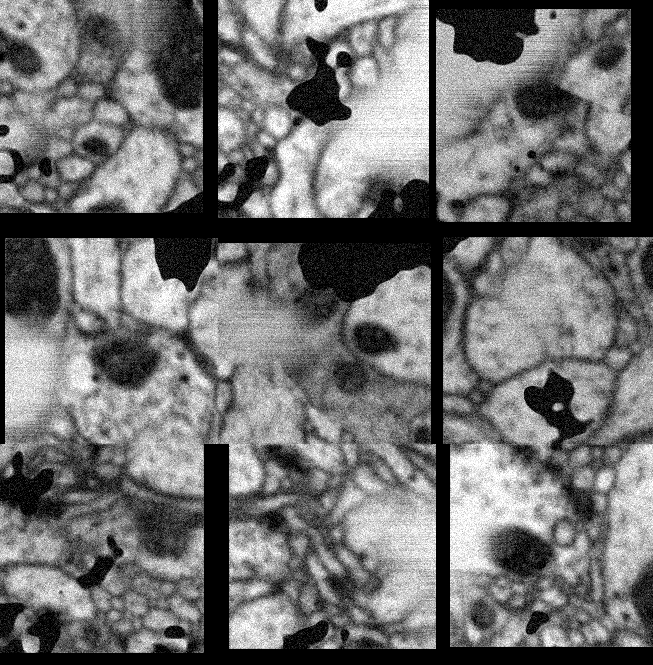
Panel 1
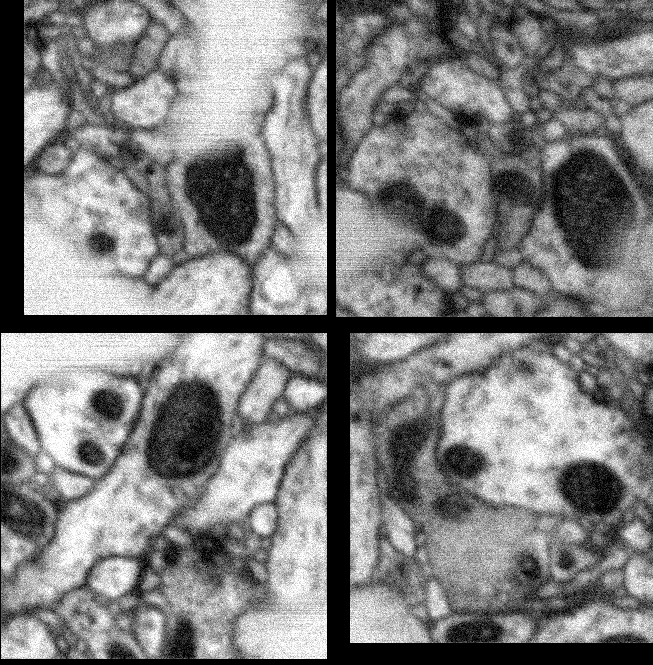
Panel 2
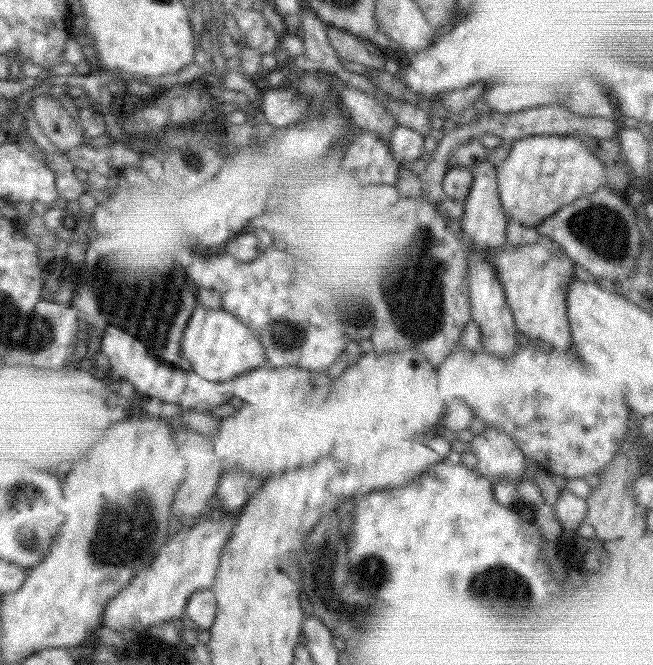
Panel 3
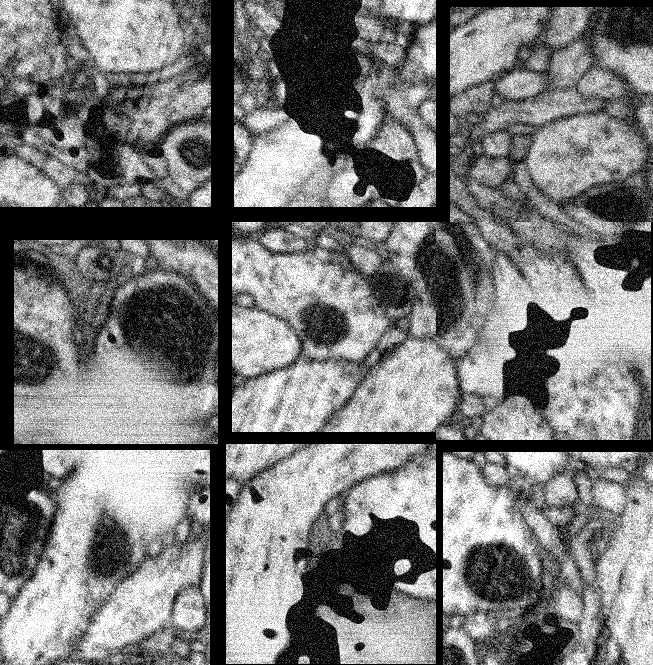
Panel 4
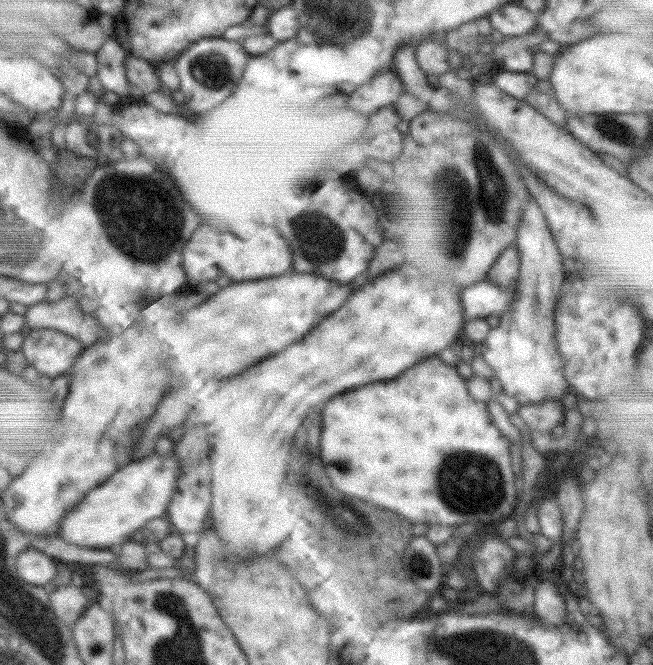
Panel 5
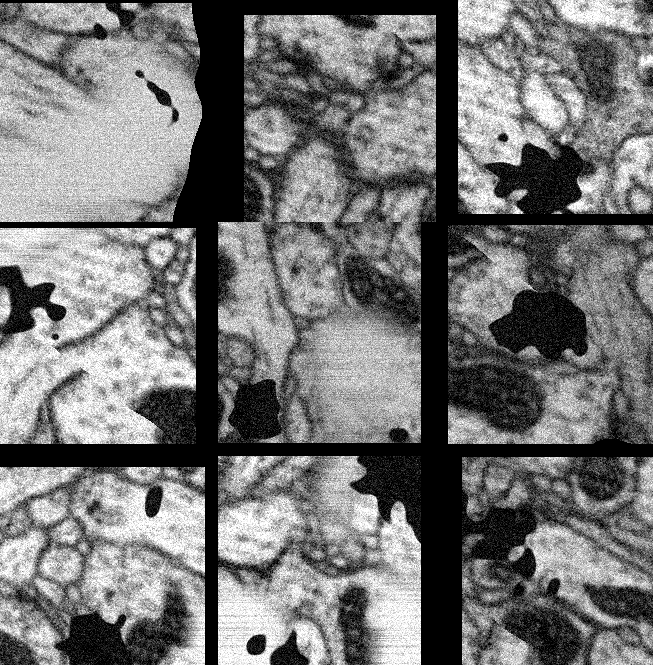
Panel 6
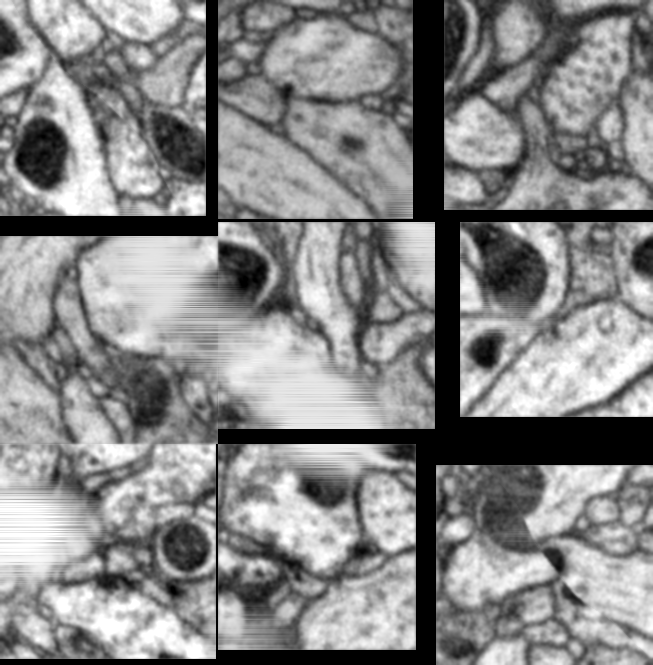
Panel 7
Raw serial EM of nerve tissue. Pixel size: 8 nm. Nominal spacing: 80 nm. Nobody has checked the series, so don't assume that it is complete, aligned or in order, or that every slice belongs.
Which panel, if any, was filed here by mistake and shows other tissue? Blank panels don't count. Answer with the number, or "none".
none

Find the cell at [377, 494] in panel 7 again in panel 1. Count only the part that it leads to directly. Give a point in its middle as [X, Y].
[498, 344]

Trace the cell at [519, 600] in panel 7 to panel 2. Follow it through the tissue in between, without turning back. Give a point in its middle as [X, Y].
[179, 60]

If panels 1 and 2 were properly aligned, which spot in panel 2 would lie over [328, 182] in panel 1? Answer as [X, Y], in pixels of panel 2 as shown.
[318, 111]

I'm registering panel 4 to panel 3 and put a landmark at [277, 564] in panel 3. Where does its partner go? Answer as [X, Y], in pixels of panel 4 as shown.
[279, 556]

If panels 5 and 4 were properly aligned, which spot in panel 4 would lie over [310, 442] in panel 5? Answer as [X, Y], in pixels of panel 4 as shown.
[329, 540]

